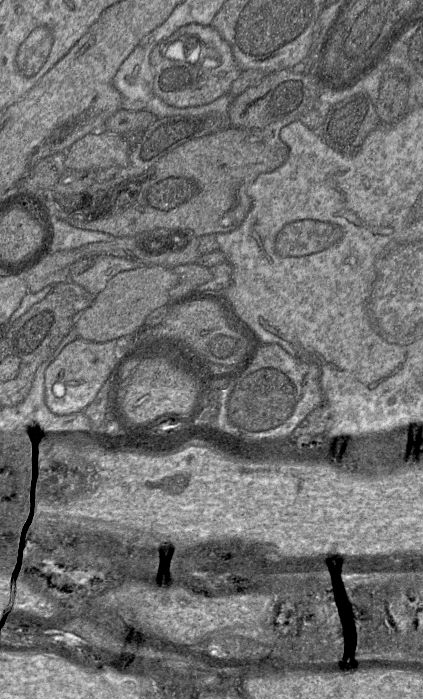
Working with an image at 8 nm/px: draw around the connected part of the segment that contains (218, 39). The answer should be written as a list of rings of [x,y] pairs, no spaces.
[[[192,23],[182,26],[167,40],[156,45],[149,59],[154,71],[154,95],[175,107],[199,106],[216,100],[229,92],[233,81],[241,73],[230,45],[211,25]]]

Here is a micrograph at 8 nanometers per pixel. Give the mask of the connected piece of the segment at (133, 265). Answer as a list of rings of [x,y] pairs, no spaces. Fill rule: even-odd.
[[[101,255],[95,258],[94,264],[85,272],[71,276],[75,284],[82,286],[93,295],[98,295],[107,285],[108,281],[120,272],[144,267],[141,262],[112,255]]]

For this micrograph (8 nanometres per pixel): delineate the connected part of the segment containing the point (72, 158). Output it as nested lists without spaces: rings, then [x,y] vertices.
[[[103,131],[89,133],[71,145],[66,153],[67,170],[102,170],[129,163],[130,144],[126,137]]]

